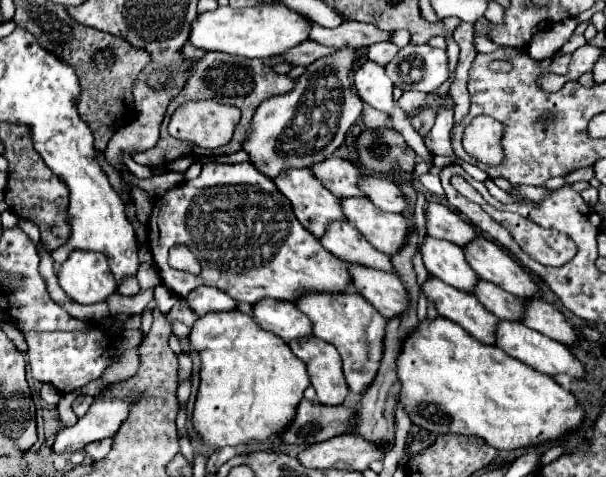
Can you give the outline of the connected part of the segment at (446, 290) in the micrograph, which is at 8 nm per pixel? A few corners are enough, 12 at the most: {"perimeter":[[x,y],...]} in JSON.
{"perimeter":[[438,278],[424,294],[440,316],[494,346],[498,318],[468,292]]}

